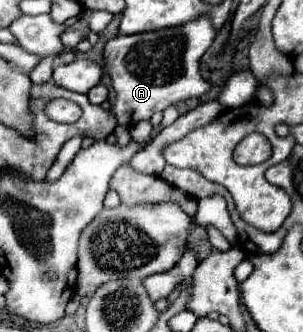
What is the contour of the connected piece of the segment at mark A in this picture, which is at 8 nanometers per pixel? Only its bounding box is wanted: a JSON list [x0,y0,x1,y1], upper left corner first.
[103,16,215,126]

